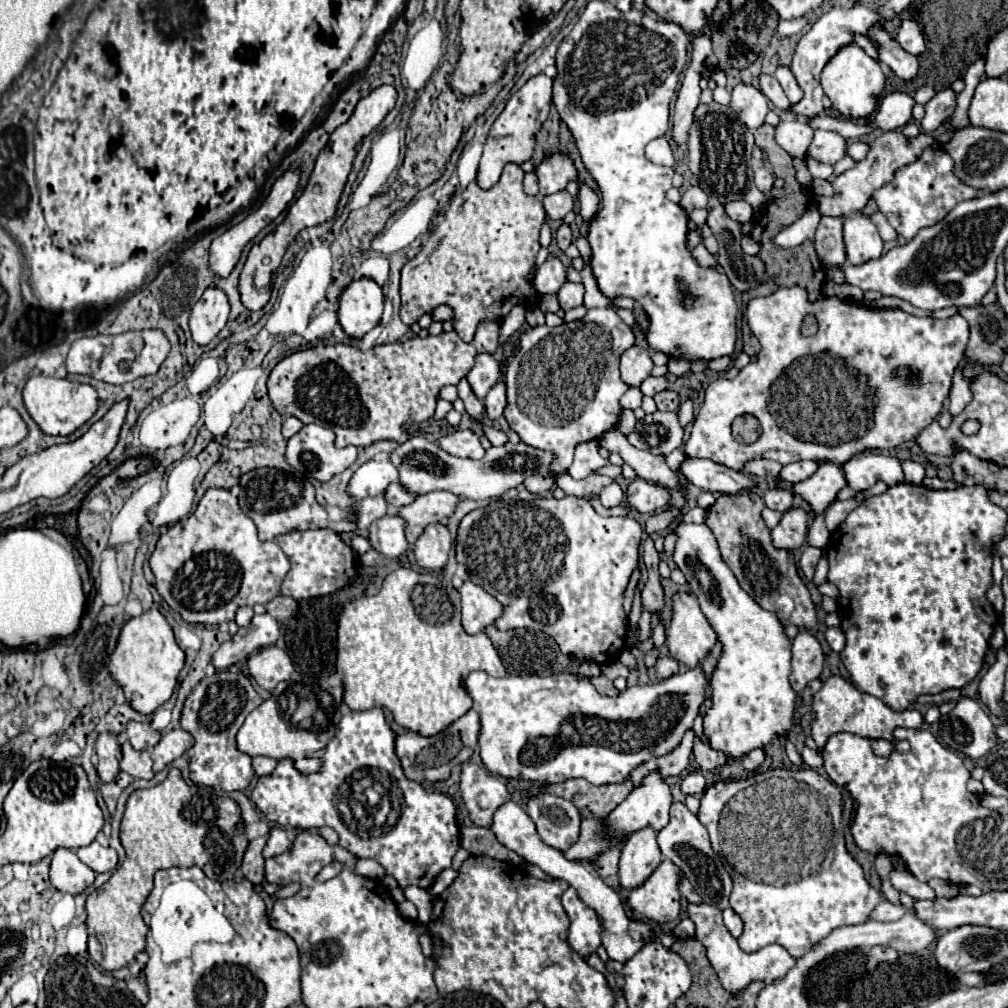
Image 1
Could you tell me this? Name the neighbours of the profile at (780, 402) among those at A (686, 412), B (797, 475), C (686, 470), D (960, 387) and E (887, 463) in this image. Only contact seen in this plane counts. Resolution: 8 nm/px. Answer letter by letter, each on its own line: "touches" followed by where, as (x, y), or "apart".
A: touches (695, 414)
B: touches (802, 460)
C: touches (714, 461)
D: touches (951, 385)
E: touches (865, 452)

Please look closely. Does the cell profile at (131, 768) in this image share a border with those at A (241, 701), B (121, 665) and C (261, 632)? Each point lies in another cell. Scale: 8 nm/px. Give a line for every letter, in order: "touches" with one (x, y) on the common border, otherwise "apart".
A: apart
B: apart
C: apart

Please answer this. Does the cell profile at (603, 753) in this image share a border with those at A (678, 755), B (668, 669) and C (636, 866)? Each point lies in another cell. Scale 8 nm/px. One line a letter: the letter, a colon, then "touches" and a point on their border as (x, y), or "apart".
A: touches (662, 755)
B: touches (669, 676)
C: apart

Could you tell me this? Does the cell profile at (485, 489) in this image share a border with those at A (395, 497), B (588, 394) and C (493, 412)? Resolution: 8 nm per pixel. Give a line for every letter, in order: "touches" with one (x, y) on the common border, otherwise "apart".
A: touches (406, 490)
B: touches (543, 449)
C: apart

